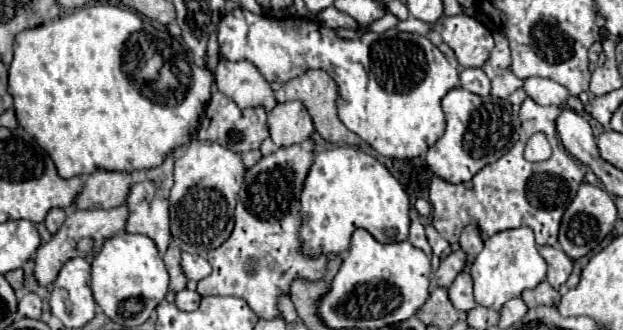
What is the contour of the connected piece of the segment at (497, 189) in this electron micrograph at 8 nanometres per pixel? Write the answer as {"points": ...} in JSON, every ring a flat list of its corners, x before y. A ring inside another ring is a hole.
{"points":[[526,98,520,108,520,120,522,130,518,142,512,146,512,150,496,160,494,164,484,166,476,178,462,182,462,184,450,184,440,178,432,178,430,182,430,204,432,204,432,226,450,242,458,242,462,230,472,222,478,226,482,240,488,240,496,232,528,226,534,230,536,244,548,244,554,246,558,242,558,228,564,210,570,206,572,198,578,192,578,186,584,180,586,168,562,146,558,132,556,132,556,118,560,114,558,106,540,106,532,98],[542,132,546,134,552,156,544,162,528,162,524,160,524,146,526,140]]}

